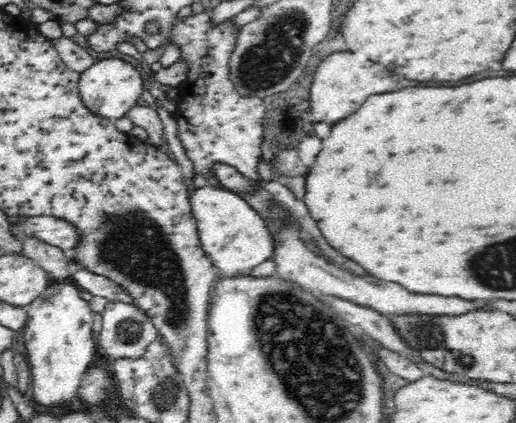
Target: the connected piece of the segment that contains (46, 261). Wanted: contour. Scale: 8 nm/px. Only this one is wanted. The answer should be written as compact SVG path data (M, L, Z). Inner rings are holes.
M24 235L21 240L25 256L40 264L50 274L51 281L71 281L73 269L68 266L67 254L63 250L33 235Z

